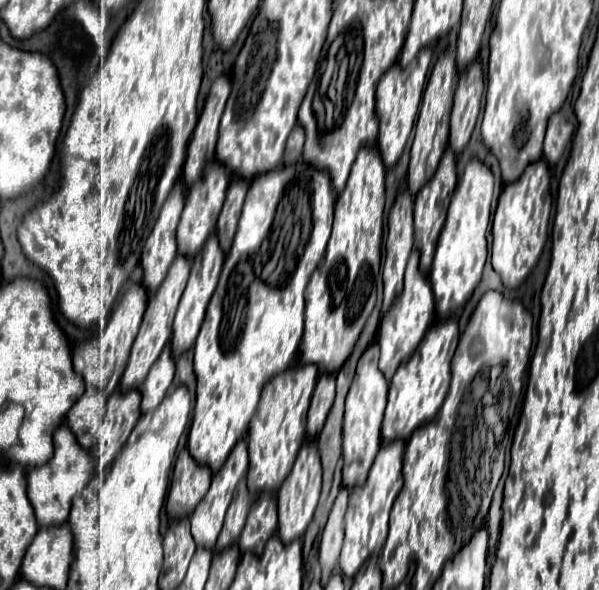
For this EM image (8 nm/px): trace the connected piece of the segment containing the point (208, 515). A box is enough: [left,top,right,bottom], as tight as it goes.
[190,439,248,549]

